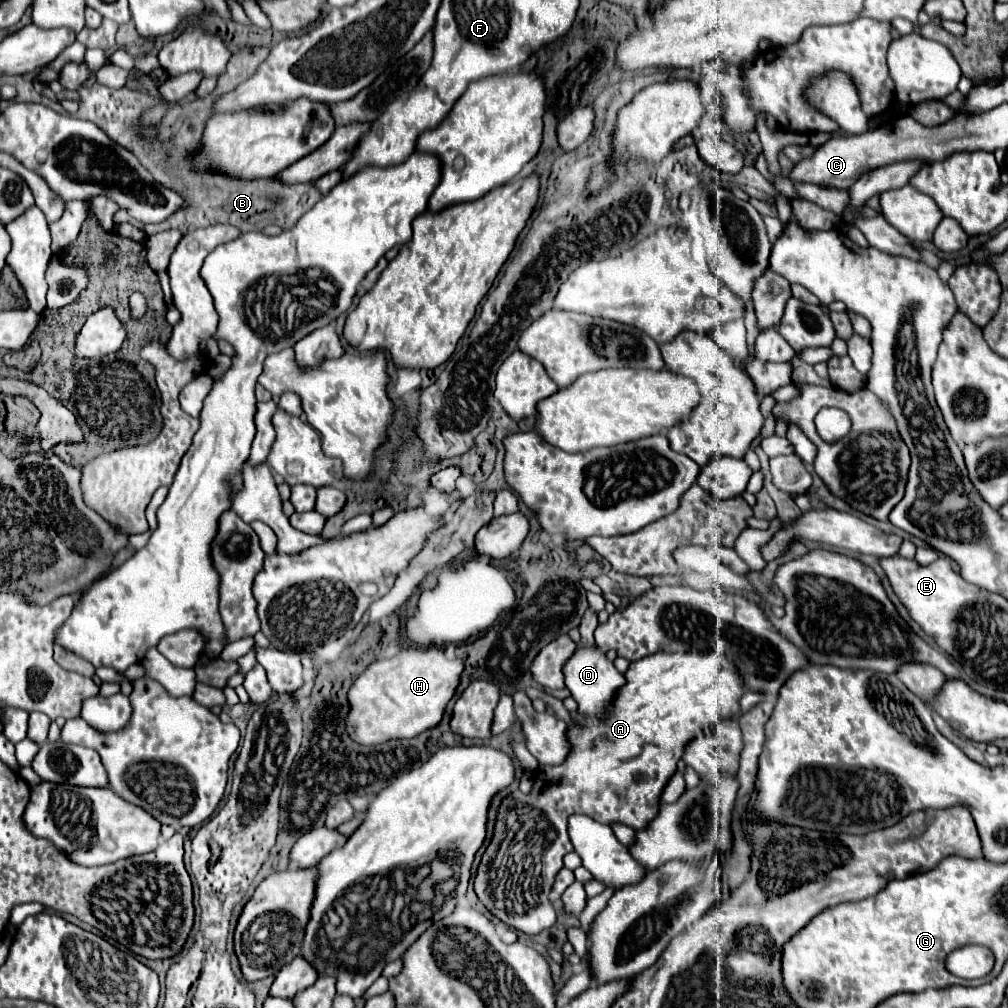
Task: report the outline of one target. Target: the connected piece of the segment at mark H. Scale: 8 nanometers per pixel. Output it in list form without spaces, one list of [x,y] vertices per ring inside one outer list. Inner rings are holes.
[[[410,648],[398,652],[394,658],[372,662],[348,690],[350,710],[346,714],[346,734],[356,744],[376,746],[396,738],[414,738],[434,728],[454,696],[462,670],[462,660],[438,648]]]

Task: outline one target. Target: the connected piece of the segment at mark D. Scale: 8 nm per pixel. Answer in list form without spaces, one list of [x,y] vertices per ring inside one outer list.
[[[596,646],[576,648],[572,658],[564,664],[562,672],[566,678],[566,686],[572,692],[572,698],[578,702],[578,710],[584,712],[586,716],[600,716],[614,698],[614,692],[620,688],[620,684],[624,684],[624,676],[616,670],[614,662],[610,662],[606,658],[606,652],[602,652]]]

